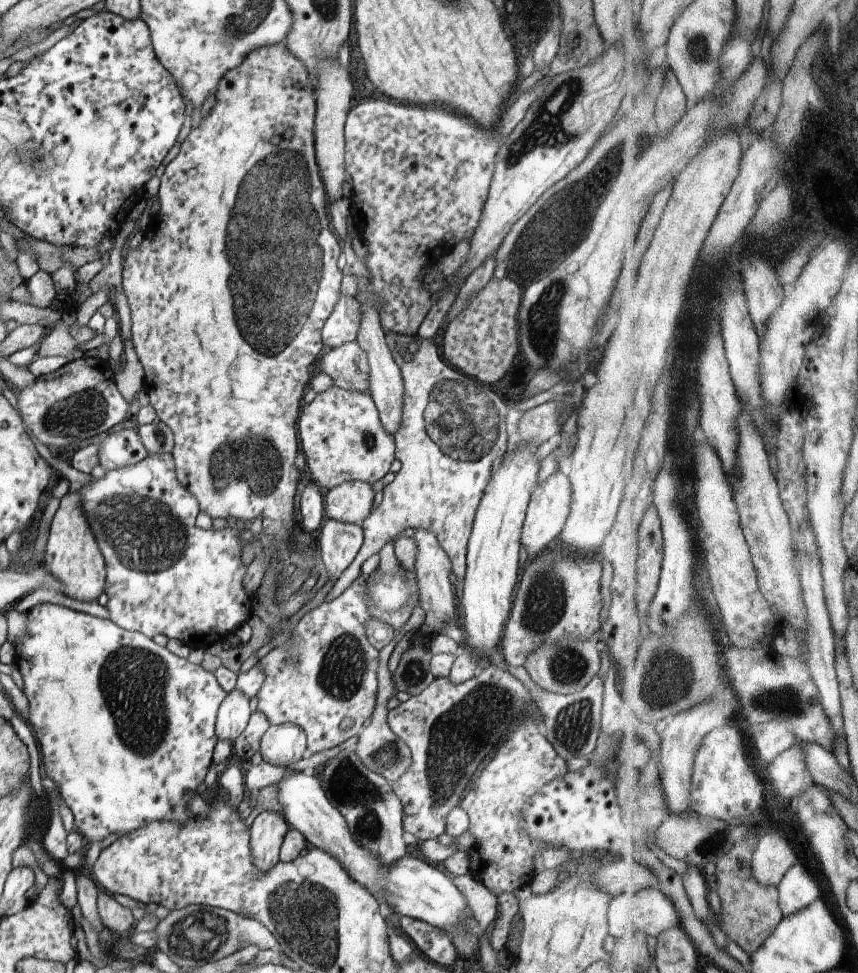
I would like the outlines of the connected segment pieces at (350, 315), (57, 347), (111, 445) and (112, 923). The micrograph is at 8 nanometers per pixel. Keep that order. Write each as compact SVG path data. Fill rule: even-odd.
M343 297L336 303L322 327L321 339L325 349L333 349L357 340L362 305L354 299L348 299Z
M59 320L46 332L46 338L41 344L38 356L64 356L68 362L81 359L85 353L78 349L76 341L72 339L69 328Z
M124 429L102 440L99 461L100 466L111 471L138 464L148 455L149 452L142 444L138 432Z
M108 891L97 896L99 915L103 926L118 936L126 935L136 924L132 911L120 905Z

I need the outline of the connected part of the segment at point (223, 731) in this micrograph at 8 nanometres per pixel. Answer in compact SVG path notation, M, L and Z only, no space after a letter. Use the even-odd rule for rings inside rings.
M236 688L227 693L217 710L215 731L218 739L228 738L233 741L246 728L252 713L249 700Z

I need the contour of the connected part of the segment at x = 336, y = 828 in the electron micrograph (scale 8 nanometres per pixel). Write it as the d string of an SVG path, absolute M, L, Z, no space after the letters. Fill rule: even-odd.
M292 772L290 775L282 779L278 784L279 803L282 805L283 817L287 820L288 826L298 830L307 842L333 856L343 867L347 873L358 883L361 884L384 908L391 909L400 917L412 917L424 922L430 923L433 927L439 928L441 931L465 931L472 927L469 926L469 920L474 919L472 912L467 908L467 902L464 895L455 887L452 877L449 876L441 867L436 864L428 863L419 855L406 854L396 863L385 865L374 853L367 851L366 847L360 846L351 835L347 822L338 812L337 808L326 798L321 782L318 780L317 774L307 776L302 772Z

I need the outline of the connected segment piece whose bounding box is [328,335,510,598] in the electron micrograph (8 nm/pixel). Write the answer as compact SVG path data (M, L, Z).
M416 335L415 339L412 341L411 348L413 349L414 357L409 362L405 362L400 366L402 380L403 380L403 411L402 416L398 425L398 430L393 434L395 438L395 458L402 462L402 467L395 474L394 480L390 481L388 485L383 488L383 500L378 505L378 507L363 520L362 530L363 530L363 543L358 551L358 554L354 557L354 560L350 563L350 566L344 570L343 574L340 575L334 583L330 594L330 598L336 598L340 596L356 580L361 576L361 566L363 562L373 554L379 554L383 549L385 544L393 541L400 536L400 533L404 532L406 528L414 529L424 529L429 533L434 534L437 538L438 544L441 549L447 554L447 557L451 560L451 567L453 573L457 576L458 582L462 581L465 577L466 570L466 555L467 555L467 542L469 541L469 536L473 527L473 520L482 496L485 491L485 486L488 484L489 478L491 477L491 472L493 471L492 464L496 458L500 458L506 452L506 414L509 412L510 408L502 402L502 398L498 394L494 394L492 388L480 381L477 381L474 377L468 377L461 373L460 371L447 366L440 358L438 354L438 348L434 345L432 339L422 339L420 336Z

